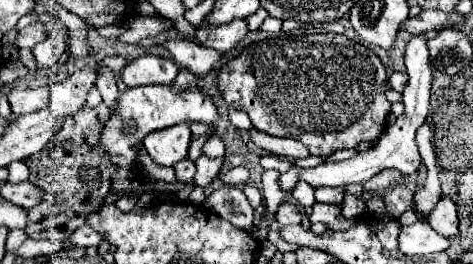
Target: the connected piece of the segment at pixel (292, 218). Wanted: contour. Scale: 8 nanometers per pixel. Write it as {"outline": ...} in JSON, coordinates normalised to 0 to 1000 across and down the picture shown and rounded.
{"outline":[[[598,765],[586,795],[586,848],[590,856],[611,856],[611,848],[632,848],[636,841],[636,795],[619,765]]]}

